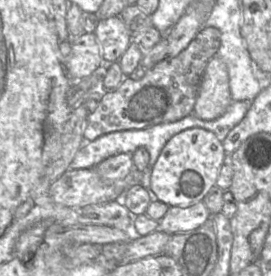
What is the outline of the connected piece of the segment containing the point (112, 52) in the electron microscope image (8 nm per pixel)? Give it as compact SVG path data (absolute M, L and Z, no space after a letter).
M120 16L100 20L93 33L98 39L104 64L118 61L132 42Z

